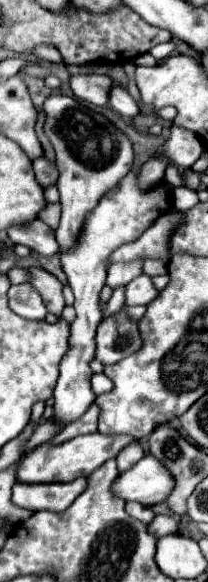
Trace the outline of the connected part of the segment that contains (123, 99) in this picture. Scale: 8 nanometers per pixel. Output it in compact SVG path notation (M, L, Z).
M116 85L110 91L110 103L108 103L108 107L112 107L122 117L130 117L130 119L134 119L140 113L138 103L134 101L134 97L124 87L116 87Z

